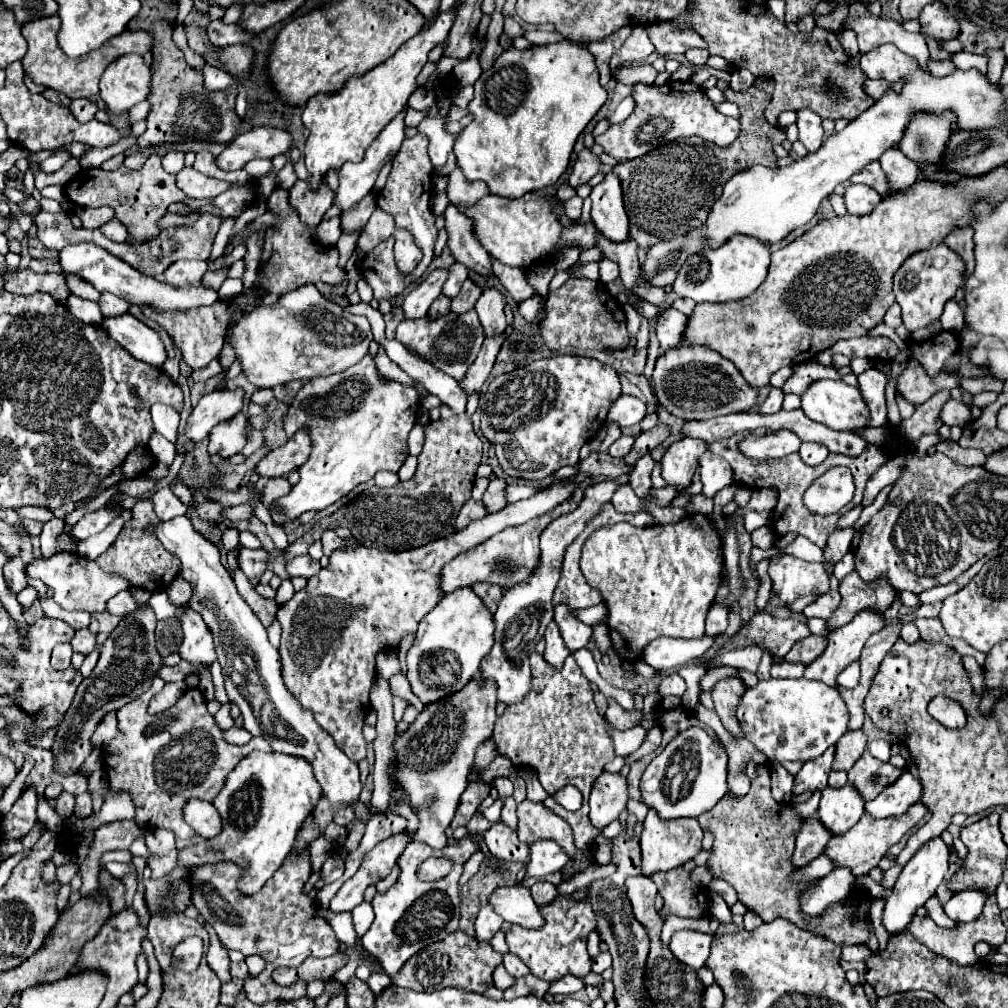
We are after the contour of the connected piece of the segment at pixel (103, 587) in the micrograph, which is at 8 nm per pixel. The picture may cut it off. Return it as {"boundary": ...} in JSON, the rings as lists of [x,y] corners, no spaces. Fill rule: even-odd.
{"boundary":[[[54,554],[52,558],[38,558],[32,564],[26,566],[26,574],[30,578],[38,578],[42,580],[52,592],[54,592],[54,600],[64,608],[64,610],[84,610],[90,614],[102,612],[106,610],[106,602],[116,596],[118,592],[130,588],[130,584],[120,578],[120,576],[108,576],[106,572],[102,572],[98,568],[96,562],[78,556],[78,554]]]}

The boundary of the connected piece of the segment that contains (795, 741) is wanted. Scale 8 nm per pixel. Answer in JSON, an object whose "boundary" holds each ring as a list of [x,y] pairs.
{"boundary":[[[760,680],[756,686],[746,688],[738,704],[738,722],[758,750],[762,750],[770,762],[786,760],[812,760],[828,746],[834,746],[838,738],[848,730],[848,708],[836,686],[824,682],[800,680]]]}

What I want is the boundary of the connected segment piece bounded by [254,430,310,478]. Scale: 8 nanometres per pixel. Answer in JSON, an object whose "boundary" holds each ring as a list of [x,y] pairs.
{"boundary":[[[306,430],[296,432],[292,440],[288,440],[284,446],[270,450],[254,468],[256,476],[262,478],[278,478],[286,476],[288,472],[296,470],[304,460],[308,460],[310,454],[310,436]]]}

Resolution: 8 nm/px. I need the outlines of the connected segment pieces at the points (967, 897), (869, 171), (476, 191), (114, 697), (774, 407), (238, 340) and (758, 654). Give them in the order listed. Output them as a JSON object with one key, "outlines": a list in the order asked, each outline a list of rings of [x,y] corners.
{"outlines":[[[[968,888],[968,890],[956,892],[944,904],[944,912],[956,922],[970,922],[980,916],[986,900],[988,900],[988,892],[984,892],[982,888]]],[[[880,162],[868,164],[868,168],[864,168],[864,172],[858,172],[856,176],[852,176],[852,182],[866,184],[866,186],[874,188],[874,190],[880,192],[880,194],[886,194],[886,192],[890,190],[890,182],[888,182],[888,178],[886,178],[884,172],[882,172]]],[[[456,168],[450,174],[450,182],[448,182],[448,198],[454,204],[462,204],[466,208],[478,204],[480,198],[488,196],[488,186],[484,182],[472,182],[468,178],[464,178],[464,174]]],[[[150,604],[138,606],[132,614],[124,616],[122,622],[118,624],[116,630],[116,644],[108,640],[100,648],[100,660],[92,674],[82,680],[66,716],[64,722],[56,730],[56,740],[52,746],[54,754],[54,770],[62,776],[76,774],[86,756],[92,752],[92,732],[96,730],[98,722],[112,710],[122,708],[124,704],[132,702],[136,696],[144,694],[152,678],[158,674],[162,668],[162,656],[156,650],[156,636],[154,636],[154,626],[156,626],[156,616],[150,608]]],[[[772,388],[766,402],[760,406],[760,412],[764,414],[774,414],[778,410],[782,410],[782,402],[784,402],[784,392],[782,388]]],[[[314,284],[300,286],[294,292],[284,294],[272,306],[254,306],[254,310],[242,314],[242,318],[228,326],[224,340],[234,348],[234,354],[242,366],[242,374],[258,388],[274,388],[276,384],[288,384],[292,380],[312,380],[316,376],[330,376],[356,364],[368,352],[368,320],[346,312],[346,320],[354,326],[352,344],[336,348],[334,344],[322,344],[320,336],[310,330],[308,320],[312,312],[326,312],[332,302],[326,300]]],[[[748,646],[748,648],[738,648],[738,650],[730,650],[722,656],[716,658],[716,664],[722,666],[722,664],[728,664],[728,666],[734,666],[734,668],[744,668],[752,674],[758,672],[758,666],[760,666],[760,658],[762,658],[762,650],[758,646]]]]}

